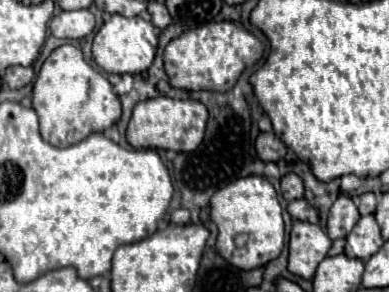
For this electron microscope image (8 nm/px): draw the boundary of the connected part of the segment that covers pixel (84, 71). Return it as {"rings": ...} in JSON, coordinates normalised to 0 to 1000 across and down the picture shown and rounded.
{"rings":[[[183,151],[141,164],[126,185],[126,199],[111,212],[100,260],[85,288],[85,377],[100,397],[105,473],[147,507],[172,507],[183,493],[198,493],[213,473],[224,473],[234,452],[265,452],[270,438],[290,432],[311,404],[311,349],[306,329],[290,315],[285,281],[270,260],[260,260],[249,240],[239,240],[213,205],[213,178]]]}

